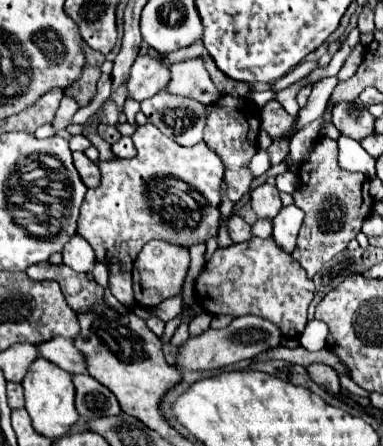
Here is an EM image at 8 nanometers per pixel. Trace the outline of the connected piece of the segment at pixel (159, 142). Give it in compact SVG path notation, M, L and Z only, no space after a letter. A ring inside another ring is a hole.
M152 123L138 125L132 141L138 147L134 159L100 163L102 183L98 189L88 189L78 219L78 233L92 245L96 257L108 263L110 291L124 305L136 305L130 271L144 243L150 239L164 239L190 247L218 231L218 205L224 175L222 159L204 141L192 147L180 147ZM162 179L178 179L192 189L156 189ZM116 261L122 261L124 269L120 269Z

